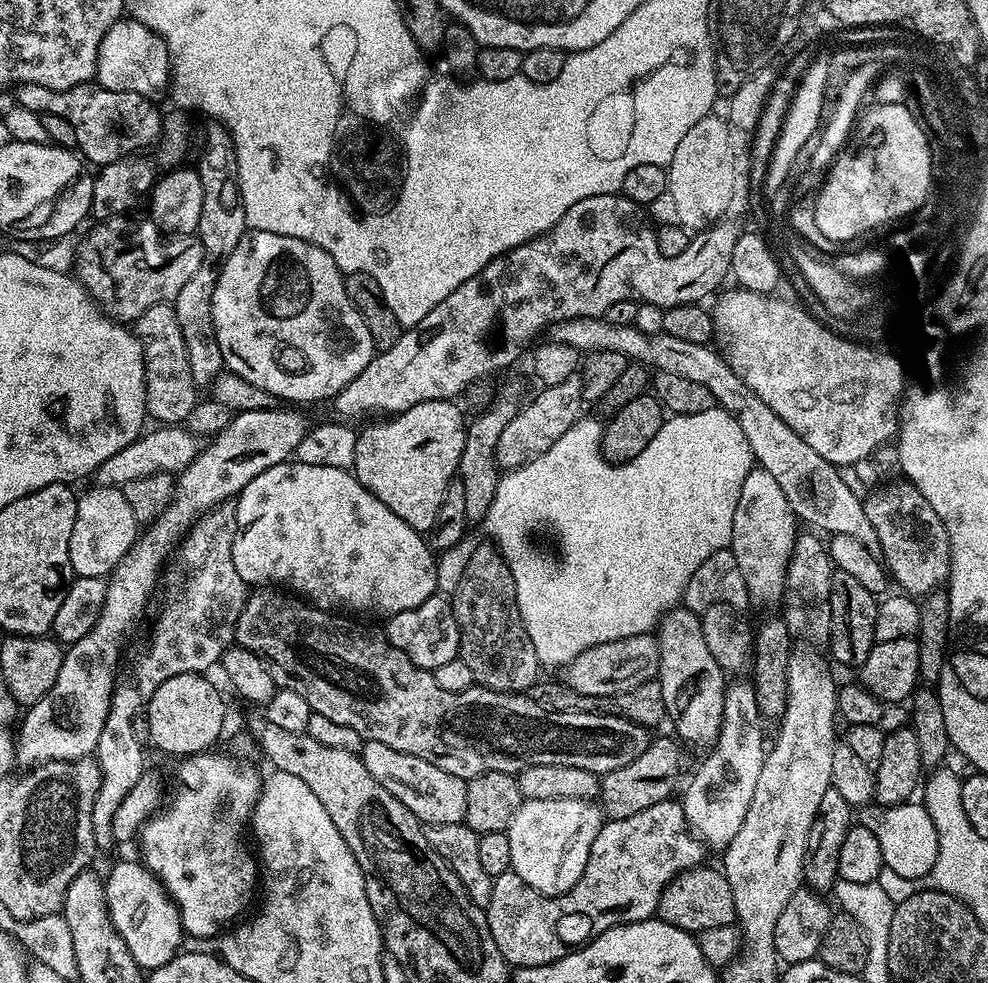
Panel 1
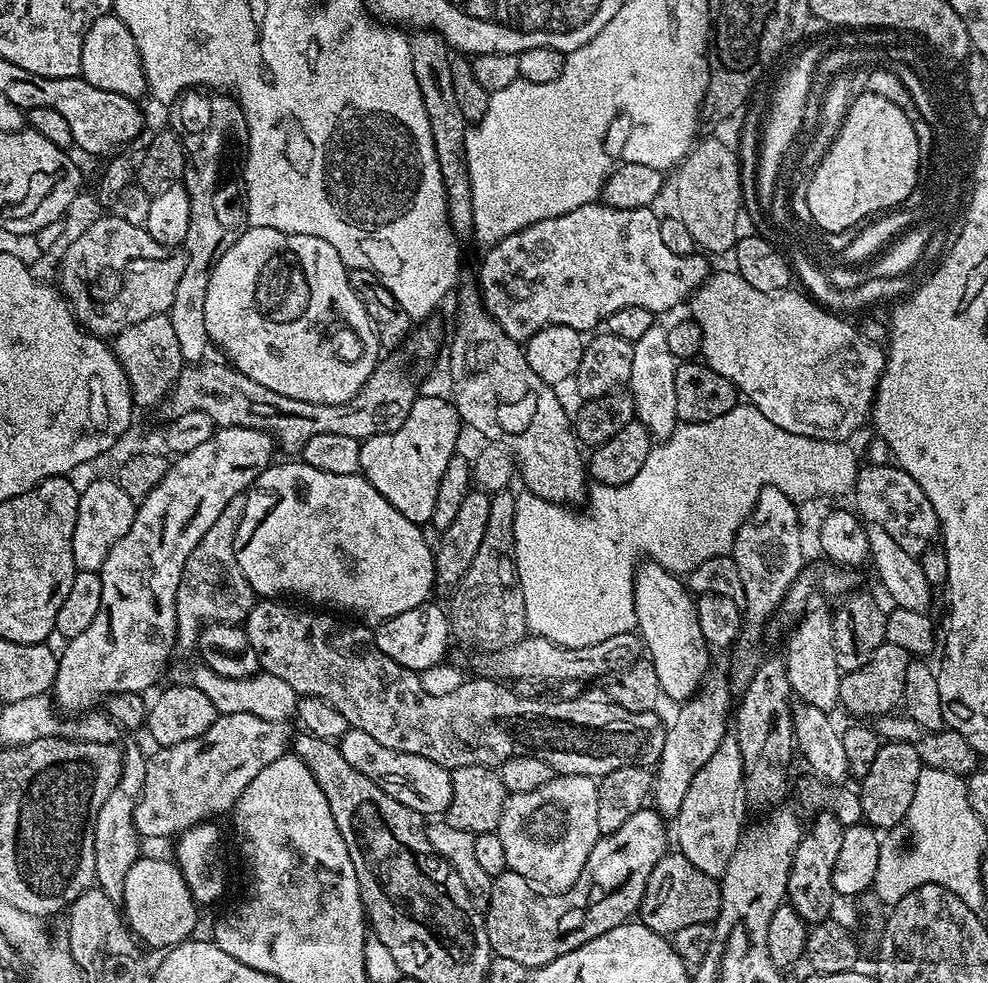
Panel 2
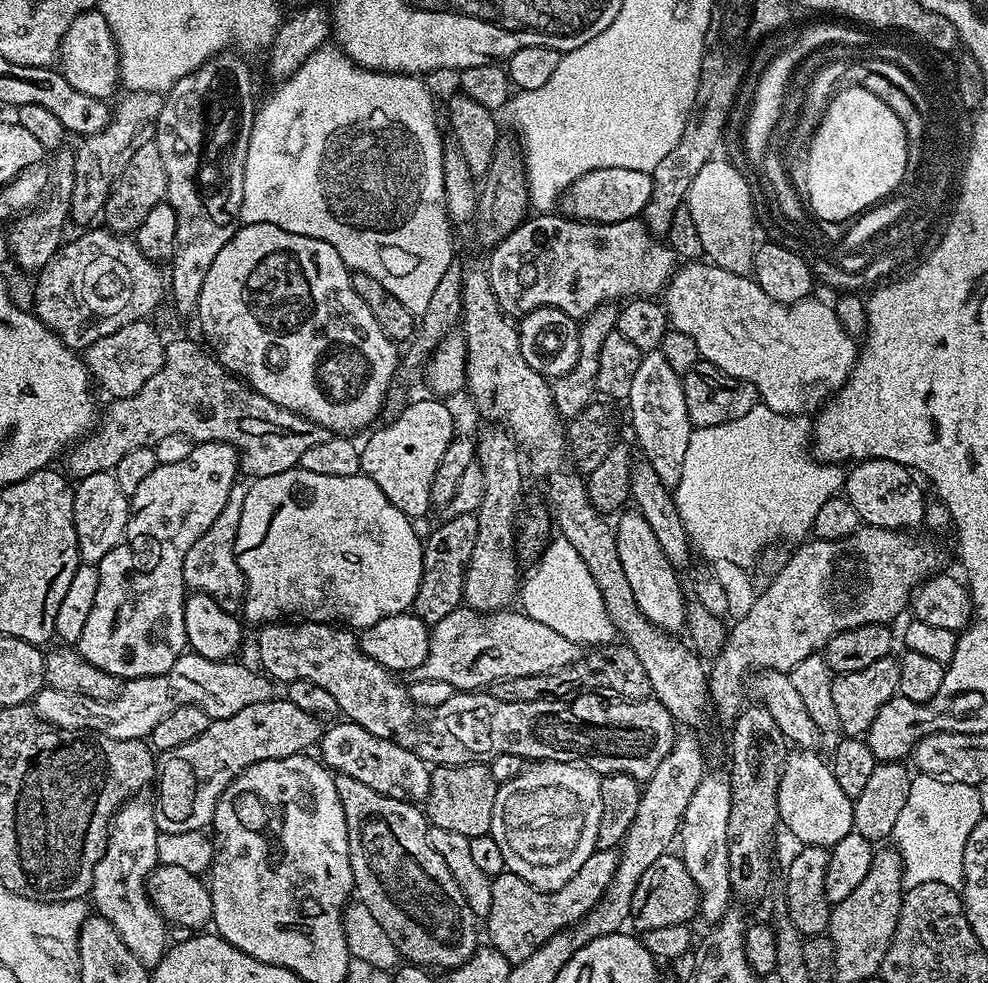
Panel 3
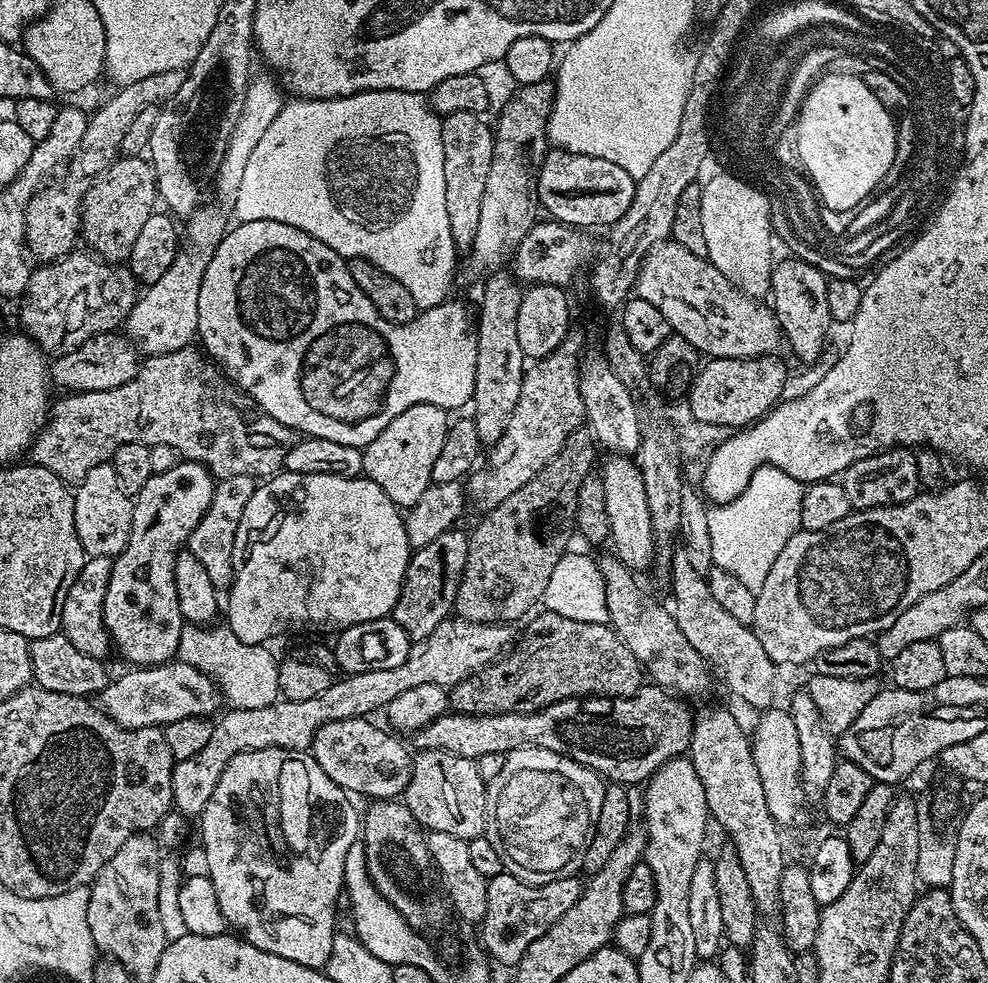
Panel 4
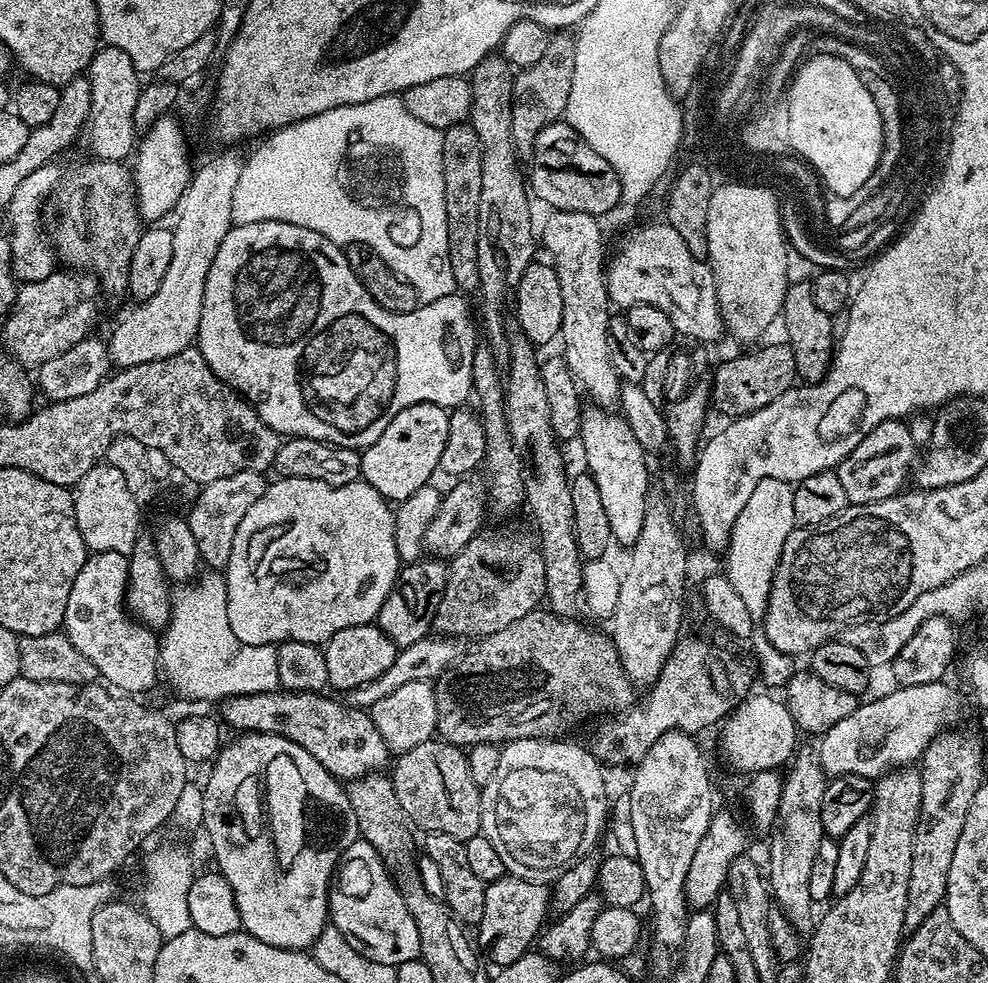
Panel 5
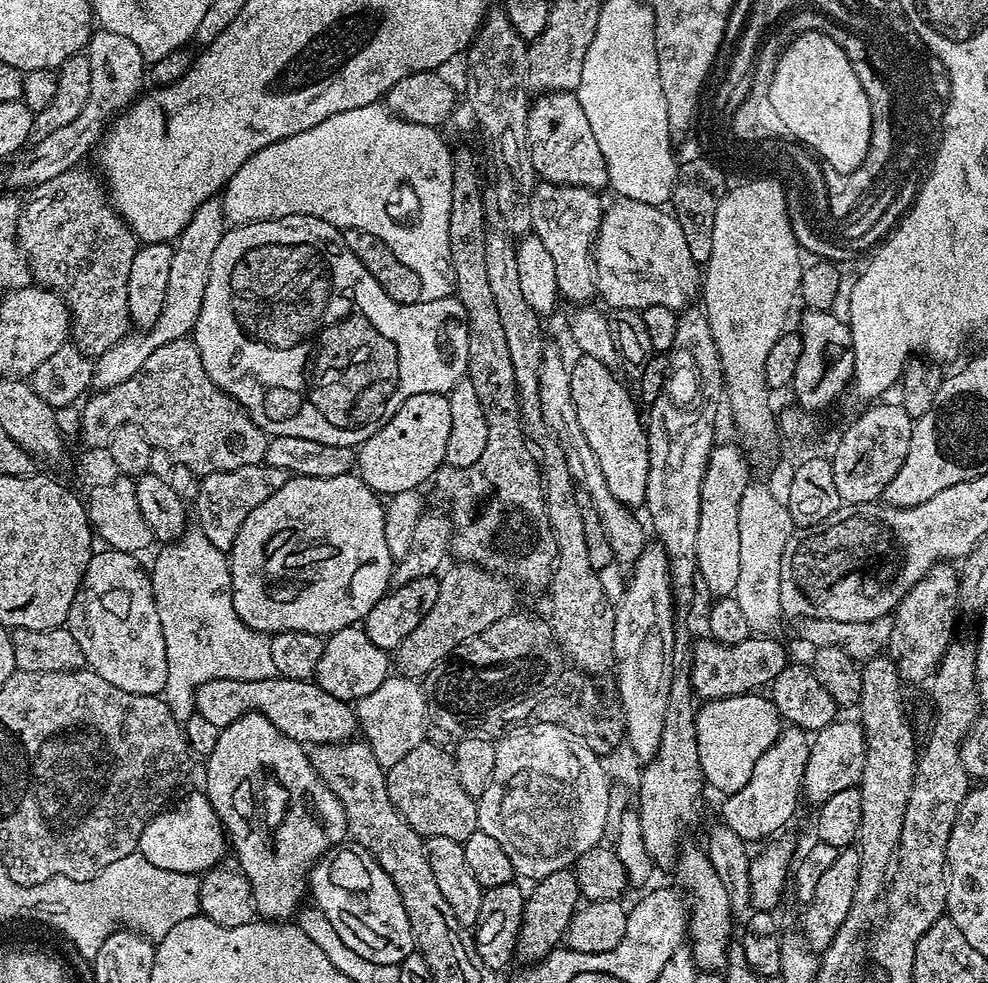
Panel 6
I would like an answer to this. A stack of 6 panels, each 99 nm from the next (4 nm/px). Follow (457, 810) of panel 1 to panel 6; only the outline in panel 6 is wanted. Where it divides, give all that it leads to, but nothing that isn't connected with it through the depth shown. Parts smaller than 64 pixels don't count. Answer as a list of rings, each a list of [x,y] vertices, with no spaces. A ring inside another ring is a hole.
[[[281,676],[265,680],[211,680],[196,689],[194,708],[199,716],[220,729],[246,712],[260,712],[279,732],[302,746],[343,744],[358,732],[355,707],[347,700],[334,698],[334,694],[326,694],[312,680],[287,680]]]

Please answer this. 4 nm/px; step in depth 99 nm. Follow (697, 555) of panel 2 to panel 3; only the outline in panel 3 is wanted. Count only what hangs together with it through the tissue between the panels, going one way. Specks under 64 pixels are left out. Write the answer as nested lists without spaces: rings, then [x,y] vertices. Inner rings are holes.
[[[758,402],[750,414],[742,414],[742,418],[734,418],[734,422],[693,428],[686,446],[686,460],[682,462],[680,482],[674,488],[674,500],[689,545],[695,551],[697,548],[705,561],[729,560],[748,566],[779,536],[807,537],[823,503],[843,489],[845,475],[840,464],[826,464],[812,455],[807,415],[783,416]],[[552,538],[545,543],[544,551],[535,564],[536,569],[525,580],[523,577],[518,592],[519,603],[524,603],[521,604],[522,611],[534,618],[534,622],[542,622],[550,626],[550,630],[558,630],[562,638],[573,640],[575,644],[603,646],[609,643],[614,636],[612,620],[590,570],[586,570],[581,552],[574,550],[574,546],[562,538]]]

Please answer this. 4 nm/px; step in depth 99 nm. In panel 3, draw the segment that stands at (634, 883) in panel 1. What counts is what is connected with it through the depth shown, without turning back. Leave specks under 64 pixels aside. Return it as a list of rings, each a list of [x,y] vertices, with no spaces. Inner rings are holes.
[[[602,848],[590,854],[582,862],[582,870],[553,892],[537,892],[526,881],[510,871],[503,871],[492,882],[494,902],[490,902],[490,914],[486,918],[491,947],[499,950],[509,962],[525,960],[538,950],[554,934],[563,932],[579,922],[602,898],[606,886],[614,878],[617,853],[610,848]]]

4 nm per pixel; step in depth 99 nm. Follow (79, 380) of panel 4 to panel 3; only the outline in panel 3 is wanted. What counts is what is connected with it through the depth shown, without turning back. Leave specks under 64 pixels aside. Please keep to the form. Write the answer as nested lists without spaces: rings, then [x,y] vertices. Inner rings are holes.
[[[135,320],[122,330],[114,330],[106,338],[98,338],[89,348],[83,349],[82,359],[88,366],[88,371],[95,383],[100,384],[109,392],[109,397],[133,396],[158,374],[164,365],[165,337],[160,337],[158,329],[148,320]]]

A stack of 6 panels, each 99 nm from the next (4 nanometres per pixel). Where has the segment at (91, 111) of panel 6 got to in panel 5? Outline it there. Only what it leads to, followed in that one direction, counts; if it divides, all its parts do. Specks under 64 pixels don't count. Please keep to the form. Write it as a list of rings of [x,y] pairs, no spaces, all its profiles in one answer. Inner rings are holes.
[[[104,46],[89,64],[87,75],[92,82],[92,113],[88,115],[86,125],[86,137],[92,143],[91,155],[101,160],[127,161],[134,152],[132,115],[142,89],[141,73],[134,66],[130,54],[121,48]]]

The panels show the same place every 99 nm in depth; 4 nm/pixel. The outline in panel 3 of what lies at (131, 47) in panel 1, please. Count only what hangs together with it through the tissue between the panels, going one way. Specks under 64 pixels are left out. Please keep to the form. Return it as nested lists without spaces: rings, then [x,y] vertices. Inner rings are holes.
[[[98,10],[78,14],[78,18],[70,22],[70,30],[66,30],[66,34],[60,39],[58,68],[63,72],[66,82],[74,86],[74,90],[82,90],[82,94],[90,94],[90,98],[108,102],[117,95],[116,88],[121,87],[120,55],[116,49],[114,34],[106,18]]]

